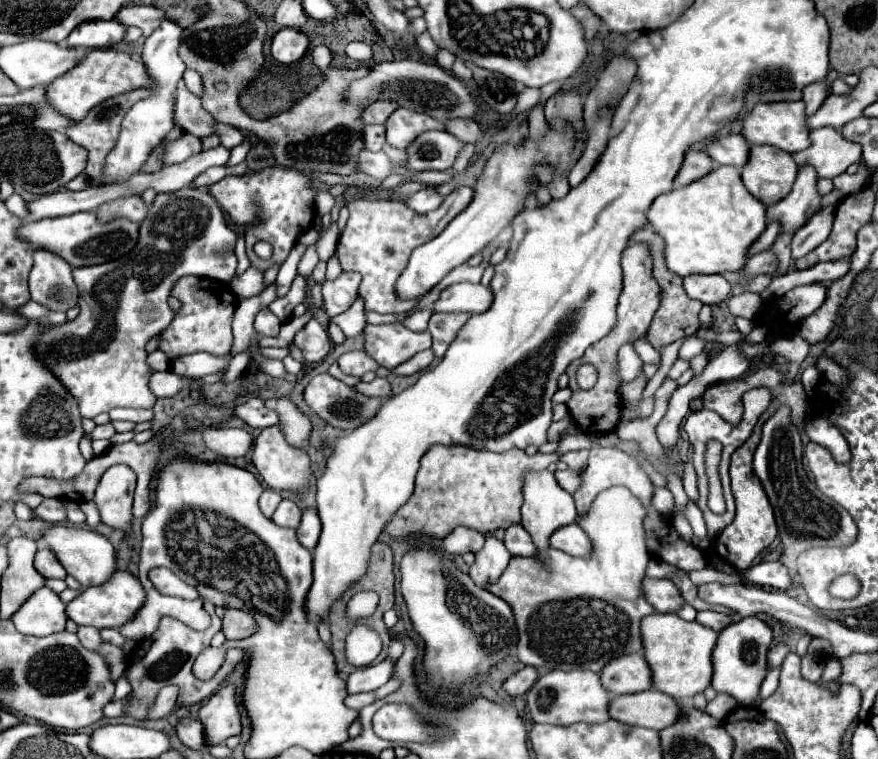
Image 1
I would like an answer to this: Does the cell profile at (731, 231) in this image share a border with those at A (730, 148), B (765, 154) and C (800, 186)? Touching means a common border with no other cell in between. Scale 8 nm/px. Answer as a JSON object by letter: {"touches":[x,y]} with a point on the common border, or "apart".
{"A":{"touches":[729,165]},"B":{"touches":[748,190]},"C":{"touches":[765,214]}}

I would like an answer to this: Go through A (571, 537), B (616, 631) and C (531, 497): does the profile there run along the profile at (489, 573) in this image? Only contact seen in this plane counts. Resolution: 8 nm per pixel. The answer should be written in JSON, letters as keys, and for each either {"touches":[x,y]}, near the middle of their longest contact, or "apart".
{"A":"apart","B":{"touches":[501,574]},"C":"apart"}

